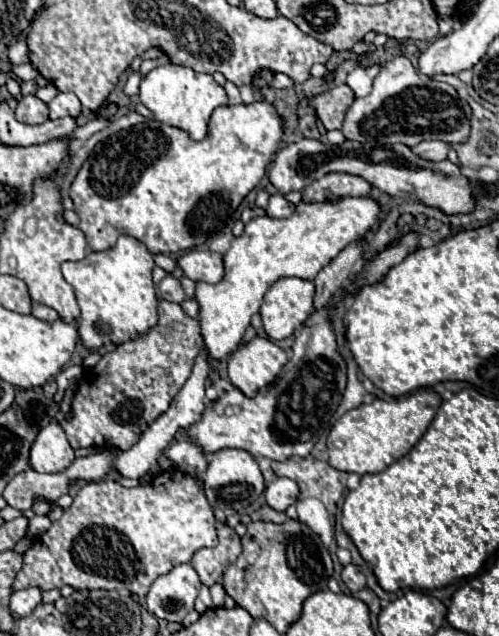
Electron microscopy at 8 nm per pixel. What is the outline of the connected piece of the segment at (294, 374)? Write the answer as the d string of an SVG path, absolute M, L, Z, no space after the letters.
M323 308L307 318L303 330L295 338L291 360L285 364L279 378L271 386L259 390L255 398L245 398L237 388L225 392L217 402L205 408L203 418L189 428L189 434L207 454L221 448L241 448L253 456L263 456L271 460L287 460L293 456L307 458L323 432L323 422L329 422L335 414L343 396L341 392L345 390L345 382L345 362L337 352L335 336L329 324L329 308Z

